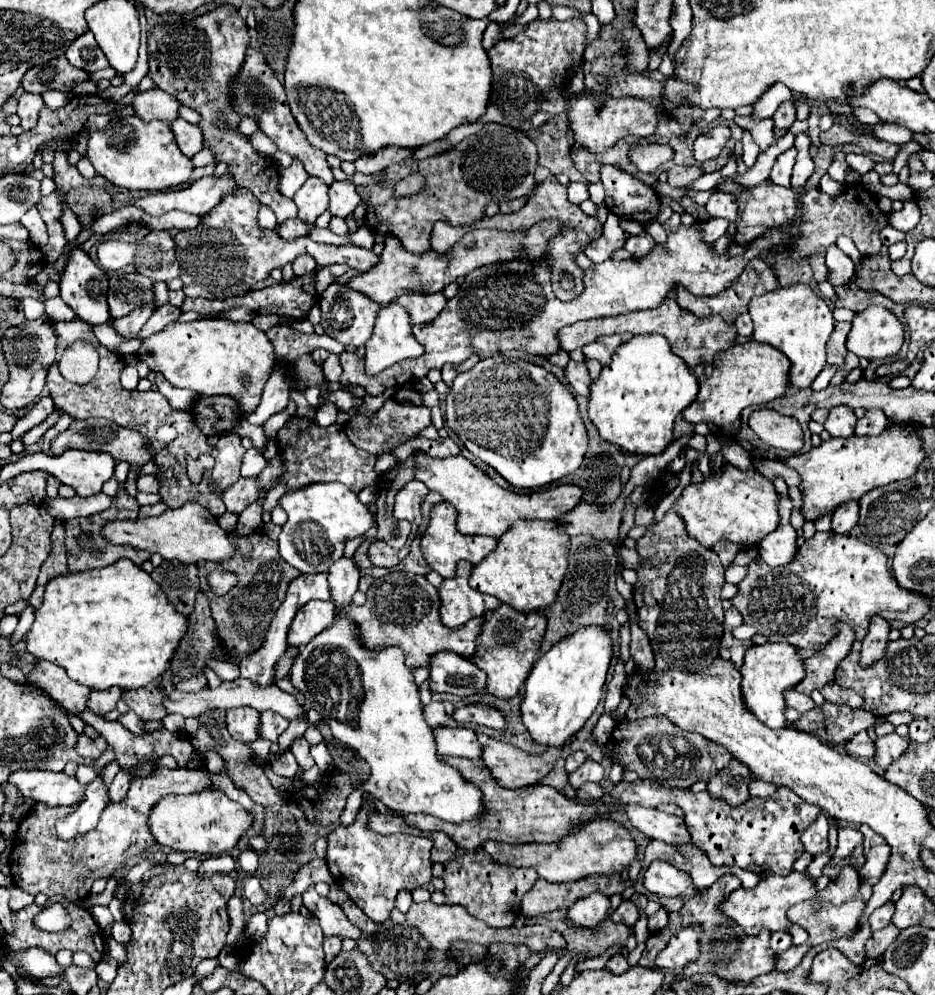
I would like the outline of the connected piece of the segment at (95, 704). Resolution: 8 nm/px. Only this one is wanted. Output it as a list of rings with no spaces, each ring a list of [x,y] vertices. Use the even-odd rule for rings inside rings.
[[[118,686],[108,690],[92,690],[86,700],[86,708],[98,716],[104,716],[106,712],[116,708],[116,702],[120,700],[120,696],[122,696],[122,690]]]

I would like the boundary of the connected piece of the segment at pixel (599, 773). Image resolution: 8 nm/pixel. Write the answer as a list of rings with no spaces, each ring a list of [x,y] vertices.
[[[588,760],[584,766],[580,766],[580,770],[576,770],[576,772],[570,774],[568,782],[570,782],[570,786],[574,790],[578,790],[584,782],[600,782],[602,778],[604,778],[604,768],[598,762]]]

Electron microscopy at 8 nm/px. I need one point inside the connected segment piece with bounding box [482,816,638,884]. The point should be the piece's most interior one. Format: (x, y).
(601, 846)

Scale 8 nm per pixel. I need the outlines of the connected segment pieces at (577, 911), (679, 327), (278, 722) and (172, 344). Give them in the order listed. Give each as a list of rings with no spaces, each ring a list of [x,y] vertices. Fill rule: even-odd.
[[[594,892],[592,896],[582,898],[568,908],[568,920],[584,928],[596,928],[606,918],[608,908],[610,900],[604,894]]]
[[[672,290],[664,302],[658,308],[652,310],[638,310],[638,312],[628,312],[624,316],[614,316],[614,318],[594,318],[588,322],[576,322],[572,326],[566,326],[558,332],[558,342],[560,342],[560,350],[564,352],[572,352],[574,348],[580,348],[600,336],[610,336],[610,334],[650,334],[650,332],[658,332],[662,336],[668,338],[672,352],[676,356],[680,356],[690,368],[698,366],[702,360],[704,362],[712,362],[716,352],[722,352],[726,348],[730,348],[734,344],[736,338],[736,328],[728,326],[722,318],[698,318],[692,312],[680,310],[678,302],[676,302],[676,290]]]
[[[262,712],[260,714],[260,738],[276,742],[278,736],[288,728],[288,720],[276,712]]]
[[[230,320],[172,322],[162,332],[156,332],[142,342],[138,358],[146,362],[154,374],[162,374],[172,386],[188,388],[204,396],[230,394],[238,400],[244,414],[256,410],[262,388],[278,360],[262,330],[250,322]],[[242,374],[250,378],[248,384],[240,380]]]

